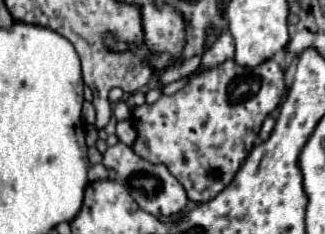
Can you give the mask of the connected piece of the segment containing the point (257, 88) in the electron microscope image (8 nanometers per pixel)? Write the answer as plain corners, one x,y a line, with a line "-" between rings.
226,60
214,68
202,68
176,94
160,96
154,104
134,108
140,110
140,114
134,112
134,128
138,138
132,148
142,160
150,164
164,164
170,174
184,186
188,200
198,204
210,202
234,180
236,172
256,144
264,118
280,104
284,94
284,72
282,66
274,60
266,60
256,68
238,66
234,60

